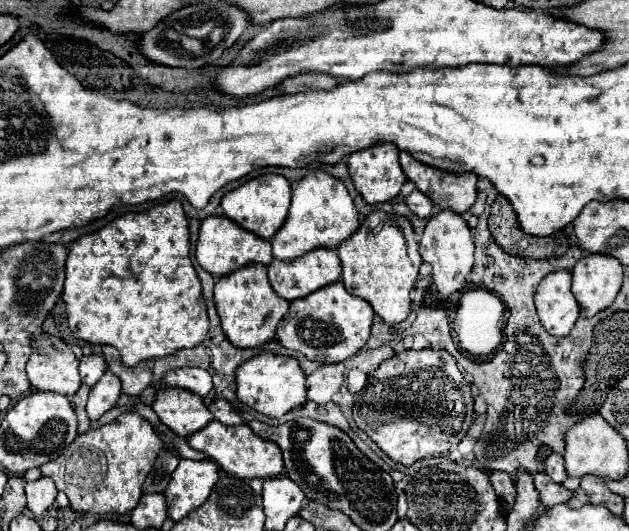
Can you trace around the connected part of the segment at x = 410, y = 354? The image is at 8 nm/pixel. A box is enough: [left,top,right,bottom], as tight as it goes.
[353,349,475,467]

